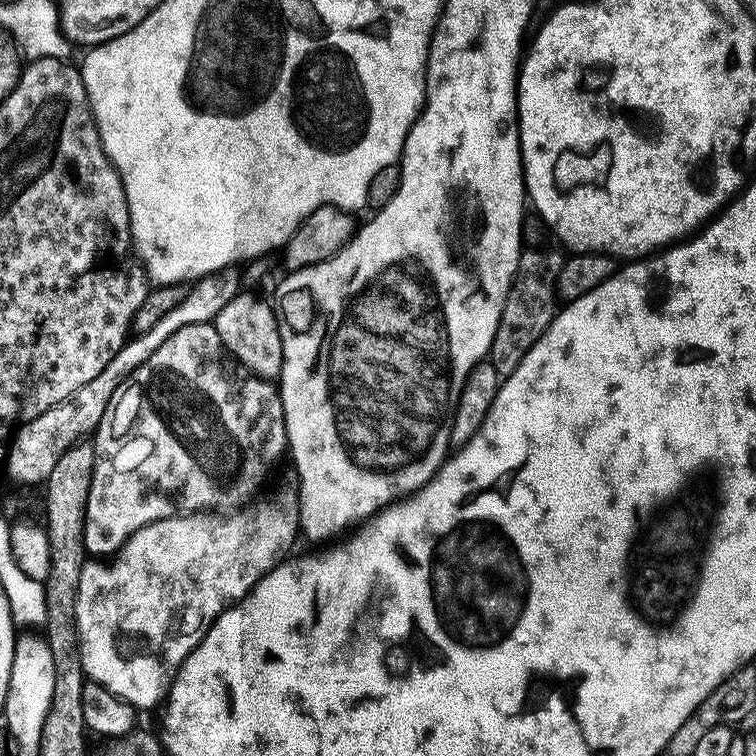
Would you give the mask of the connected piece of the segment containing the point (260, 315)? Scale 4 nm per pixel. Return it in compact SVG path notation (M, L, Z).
M247 294L235 296L230 302L226 302L226 306L222 306L214 323L227 351L252 375L259 376L265 382L272 382L279 377L282 370L282 338L273 305L267 299L261 299L255 300Z

